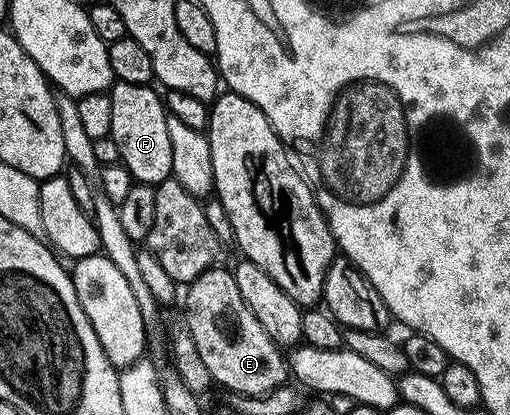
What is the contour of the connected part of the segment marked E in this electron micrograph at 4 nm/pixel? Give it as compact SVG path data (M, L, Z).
M210 268L195 278L186 291L186 330L213 383L218 382L236 396L264 396L287 383L287 359L250 313L231 269Z

